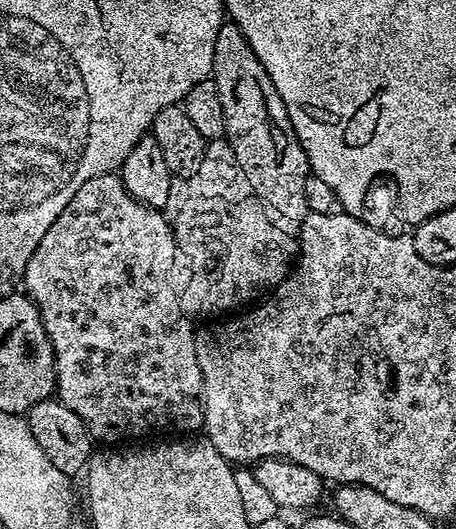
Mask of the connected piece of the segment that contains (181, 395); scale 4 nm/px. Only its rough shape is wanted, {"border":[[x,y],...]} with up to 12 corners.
{"border":[[99,174],[23,289],[100,444],[204,424],[171,221]]}

